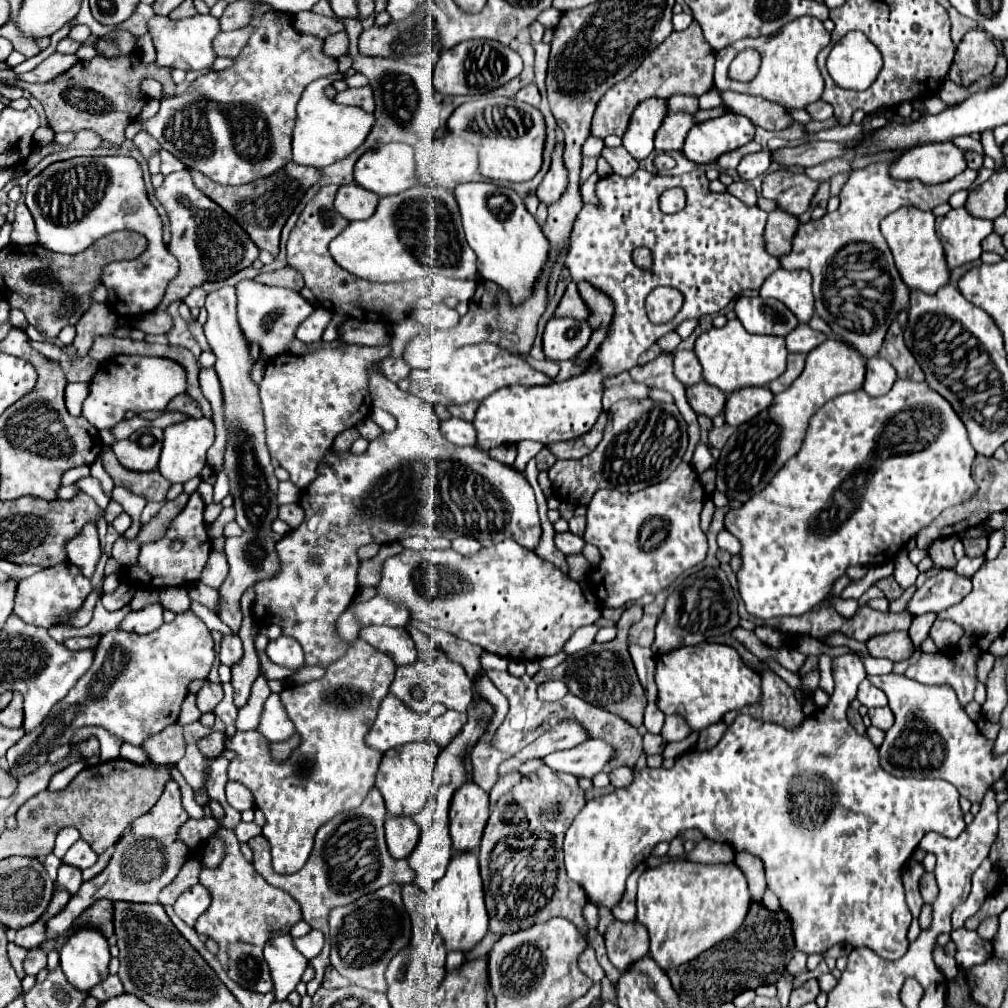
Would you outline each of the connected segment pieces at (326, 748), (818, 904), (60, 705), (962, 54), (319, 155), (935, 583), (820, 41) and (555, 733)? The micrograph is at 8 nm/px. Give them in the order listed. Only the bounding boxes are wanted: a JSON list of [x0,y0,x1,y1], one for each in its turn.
[[225,638,397,874],[563,654,965,960],[7,610,215,778],[949,28,999,86],[293,73,373,168],[907,570,971,616],[715,16,829,108],[499,720,589,774]]

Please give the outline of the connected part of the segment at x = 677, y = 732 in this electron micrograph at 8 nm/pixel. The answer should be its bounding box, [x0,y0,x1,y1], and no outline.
[661,714,691,742]

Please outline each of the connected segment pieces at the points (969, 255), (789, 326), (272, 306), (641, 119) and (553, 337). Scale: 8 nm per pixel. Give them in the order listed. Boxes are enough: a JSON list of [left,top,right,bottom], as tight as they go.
[[935,208,993,268],[735,296,799,336],[237,280,313,358],[623,98,667,162],[543,316,593,362]]

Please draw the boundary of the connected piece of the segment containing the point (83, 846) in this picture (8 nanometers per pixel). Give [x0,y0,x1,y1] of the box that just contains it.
[63,840,97,870]

